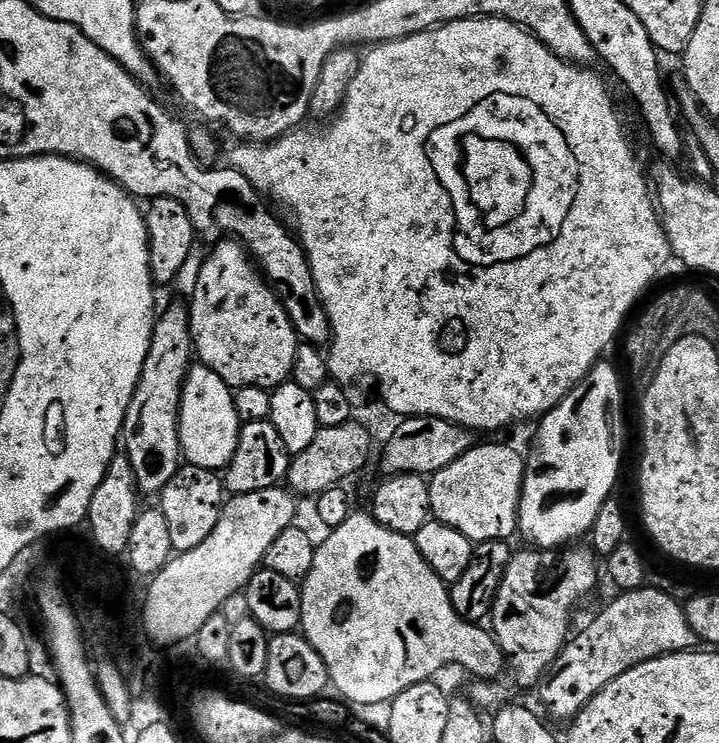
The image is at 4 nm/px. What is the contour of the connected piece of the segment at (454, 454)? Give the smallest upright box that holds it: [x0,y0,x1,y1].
[384,416,478,477]

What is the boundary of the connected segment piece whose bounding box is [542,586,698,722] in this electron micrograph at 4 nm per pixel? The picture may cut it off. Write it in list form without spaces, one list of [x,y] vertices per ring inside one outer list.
[[[645,586],[633,592],[620,592],[617,600],[612,600],[580,633],[573,635],[560,652],[560,657],[552,663],[543,681],[544,704],[552,716],[571,722],[577,714],[608,685],[611,680],[626,674],[642,662],[650,662],[659,656],[668,656],[672,652],[687,652],[697,647],[698,641],[690,622],[684,613],[684,604],[667,596],[662,590]]]

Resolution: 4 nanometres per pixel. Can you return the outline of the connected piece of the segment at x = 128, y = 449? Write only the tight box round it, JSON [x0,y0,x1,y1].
[122,304,194,494]

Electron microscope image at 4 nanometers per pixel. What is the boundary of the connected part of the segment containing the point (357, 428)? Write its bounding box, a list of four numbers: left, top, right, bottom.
[286,418,372,498]

